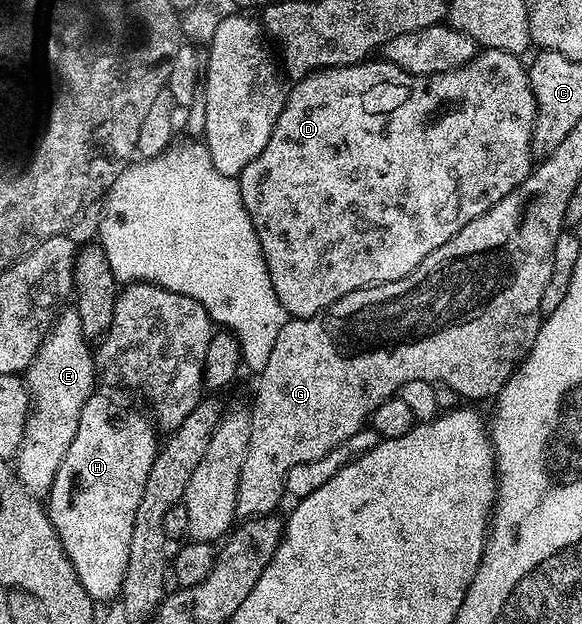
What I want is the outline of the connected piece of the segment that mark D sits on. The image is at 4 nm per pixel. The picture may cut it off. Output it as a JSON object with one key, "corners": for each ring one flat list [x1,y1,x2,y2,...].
{"corners":[[488,47,479,50,474,59,463,67,435,75,409,75,391,63,374,62,354,63,351,67,325,67,323,71,314,71,297,80,294,88,285,92,285,103,263,151,236,176,240,197,260,241,276,297,280,297,280,305,287,316,296,319,312,317,356,289,384,285,388,281,400,281,408,277,408,273,412,273,416,265,428,257,428,253,440,249,444,241,452,241,452,237,456,237,456,233,460,233,468,221,480,217,492,209,492,205,508,197,508,193,523,183,532,170,530,142,538,104,530,88,527,64,519,56]]}

